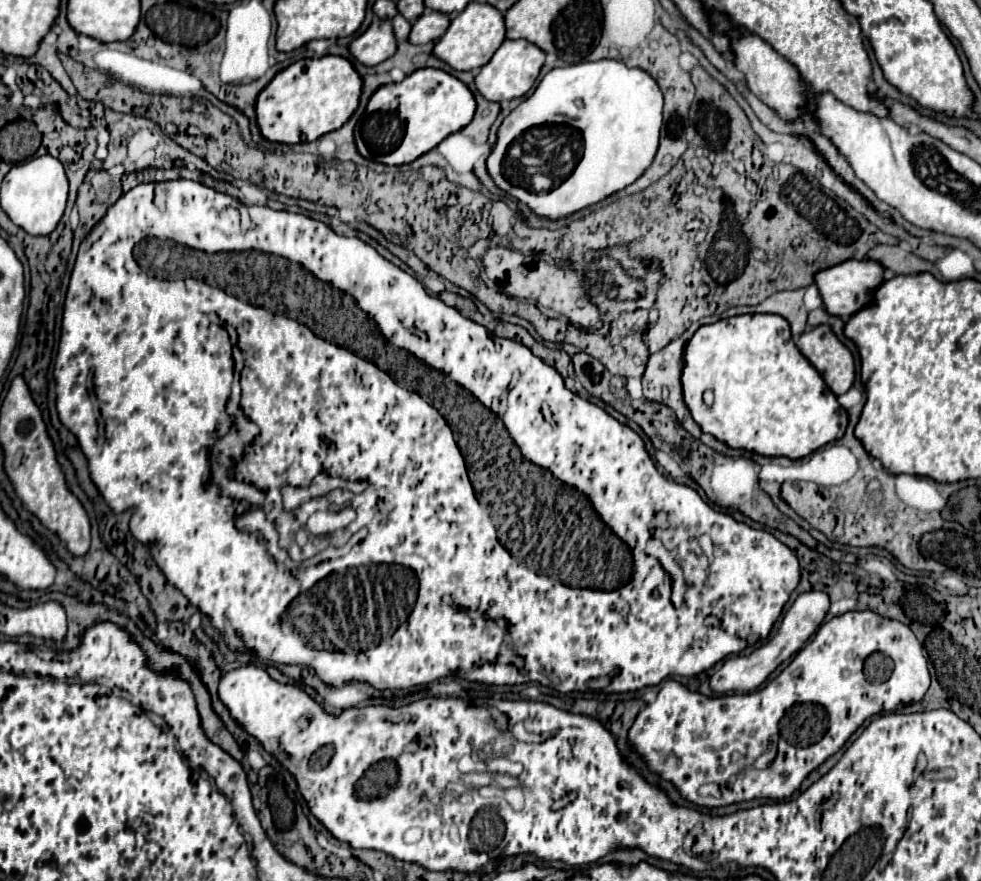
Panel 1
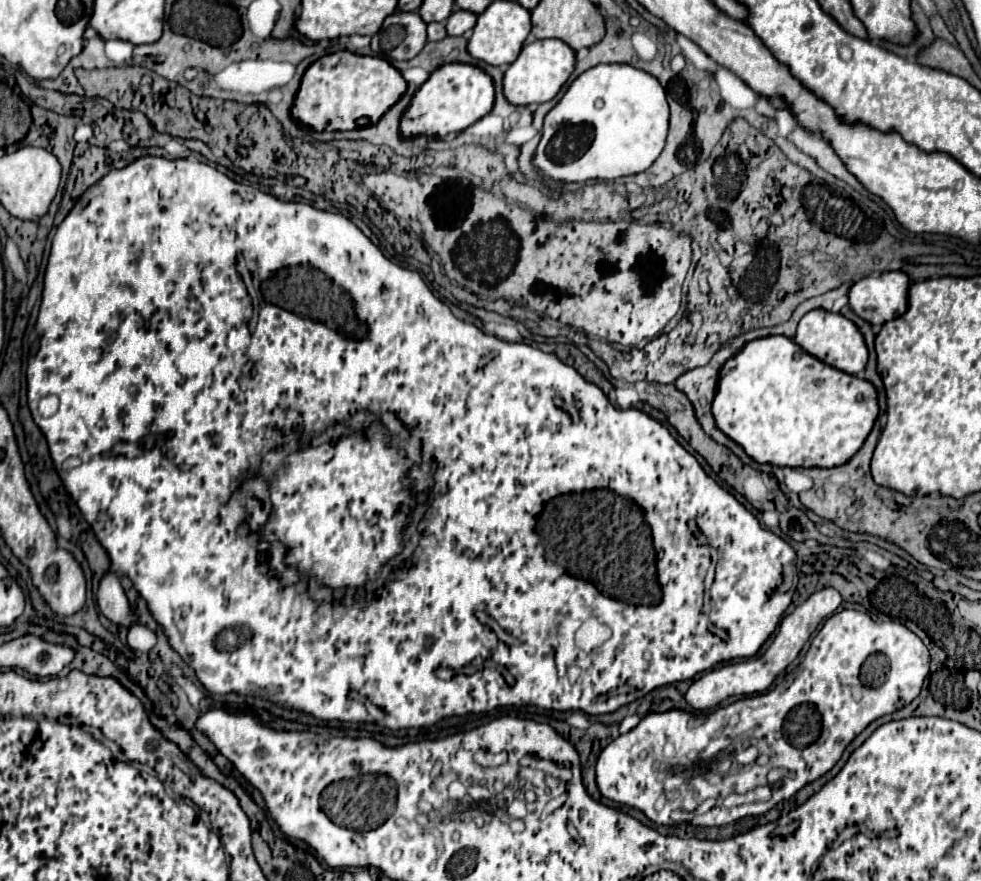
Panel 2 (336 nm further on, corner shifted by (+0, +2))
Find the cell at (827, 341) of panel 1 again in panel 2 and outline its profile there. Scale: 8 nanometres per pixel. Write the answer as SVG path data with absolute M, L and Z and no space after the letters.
M825 309L809 311L799 321L793 340L799 347L803 347L809 355L813 355L813 357L821 359L823 363L827 363L835 369L841 369L849 375L859 375L867 365L869 353L867 353L867 345L865 345L865 339L861 335L859 327L839 313L831 313Z

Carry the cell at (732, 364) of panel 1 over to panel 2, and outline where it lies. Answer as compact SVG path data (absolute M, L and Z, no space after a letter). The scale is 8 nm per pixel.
M771 335L747 343L723 365L713 415L717 427L757 463L779 467L837 467L847 463L861 449L861 443L865 443L879 415L879 401L871 381L829 367L783 335Z

